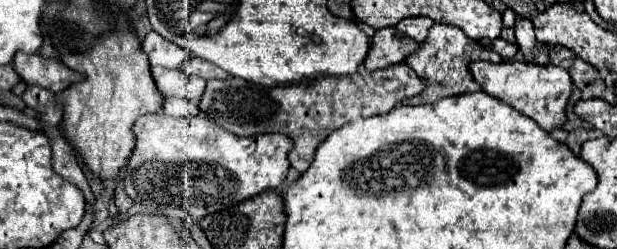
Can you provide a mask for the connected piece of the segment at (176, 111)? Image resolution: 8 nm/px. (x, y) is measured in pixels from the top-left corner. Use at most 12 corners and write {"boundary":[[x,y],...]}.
{"boundary":[[166,99],[164,113],[190,117],[198,107],[184,99]]}

